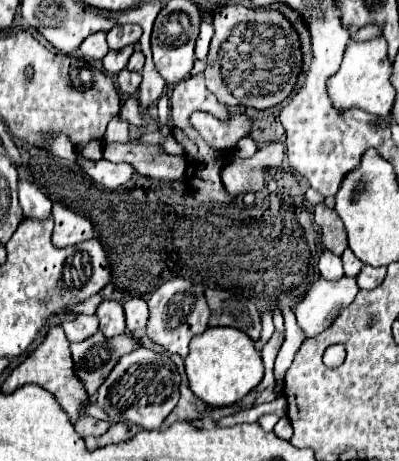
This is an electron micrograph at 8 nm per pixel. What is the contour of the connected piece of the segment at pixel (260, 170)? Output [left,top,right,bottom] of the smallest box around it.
[222,142,285,197]

